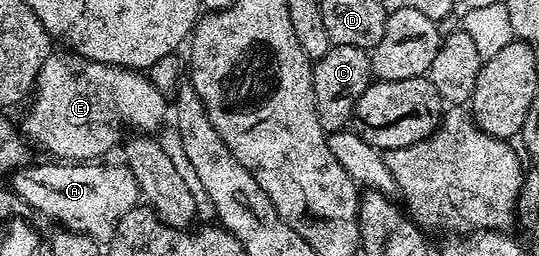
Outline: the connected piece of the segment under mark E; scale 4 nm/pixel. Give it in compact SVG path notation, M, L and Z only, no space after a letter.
M71 51L60 52L64 53L49 52L48 58L42 63L30 97L32 106L29 107L24 122L19 122L18 125L29 146L37 145L42 152L52 156L49 158L59 159L64 163L88 163L93 159L103 158L100 156L110 152L112 144L114 149L117 141L116 133L112 129L119 125L133 125L136 128L133 130L144 135L156 133L155 129L164 121L166 97L143 72L91 61Z

